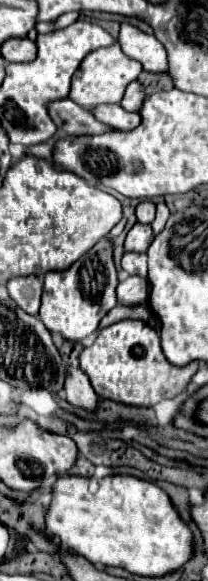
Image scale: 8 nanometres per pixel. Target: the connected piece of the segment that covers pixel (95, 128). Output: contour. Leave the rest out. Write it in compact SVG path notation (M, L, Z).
M61 99L59 103L51 103L51 119L57 129L65 135L101 135L113 131L113 127L97 121L89 111L81 109L71 99Z

